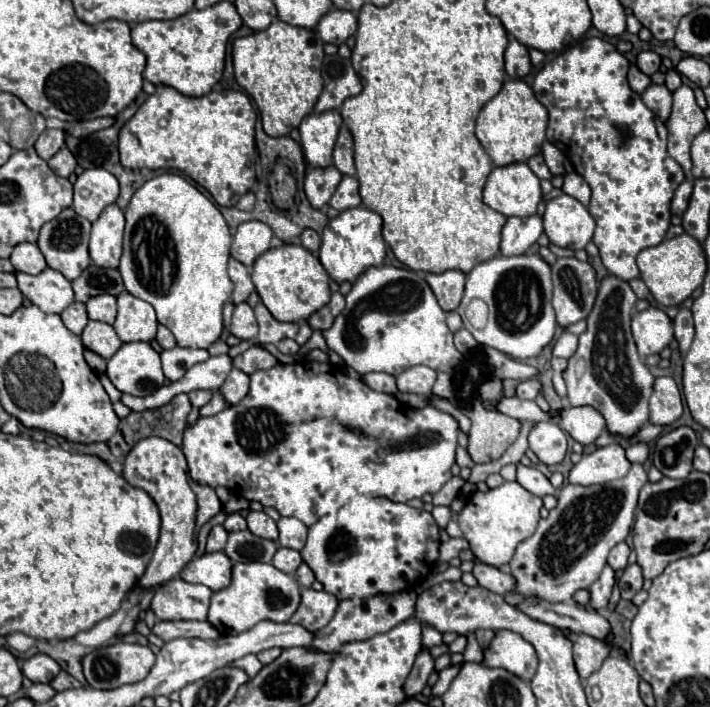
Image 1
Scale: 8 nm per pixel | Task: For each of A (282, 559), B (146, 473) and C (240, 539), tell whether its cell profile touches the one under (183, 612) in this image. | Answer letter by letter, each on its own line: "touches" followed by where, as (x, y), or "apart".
A: apart
B: touches (168, 580)
C: apart

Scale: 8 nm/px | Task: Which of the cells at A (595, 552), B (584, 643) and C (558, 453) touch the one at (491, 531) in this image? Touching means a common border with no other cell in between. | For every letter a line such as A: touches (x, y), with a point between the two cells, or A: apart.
A: touches (524, 539)
B: apart
C: apart

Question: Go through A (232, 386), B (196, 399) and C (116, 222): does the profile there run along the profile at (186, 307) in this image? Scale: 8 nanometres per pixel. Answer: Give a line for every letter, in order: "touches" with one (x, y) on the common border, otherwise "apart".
A: apart
B: apart
C: touches (123, 239)

